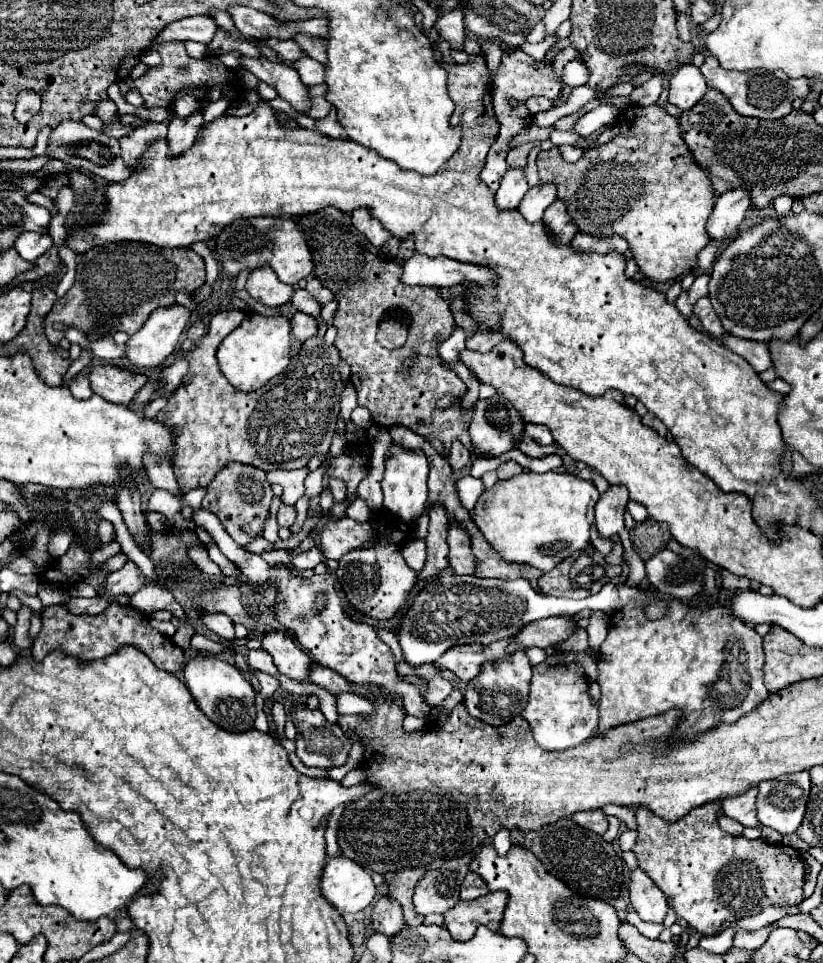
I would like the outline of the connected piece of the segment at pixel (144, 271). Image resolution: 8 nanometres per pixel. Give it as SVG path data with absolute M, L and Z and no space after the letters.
M112 242L100 248L92 248L90 252L82 254L78 268L76 268L76 282L74 286L66 292L64 298L60 298L50 314L44 320L44 330L46 338L50 340L52 346L58 346L58 342L64 338L64 332L56 330L54 324L66 324L66 326L76 326L84 334L90 334L98 328L106 330L106 336L122 330L126 334L134 334L142 328L146 318L150 316L152 310L160 306L172 306L176 292L184 290L186 294L192 294L206 282L206 270L204 270L204 260L194 252L194 250L170 250L170 248L158 248L152 244L144 242Z

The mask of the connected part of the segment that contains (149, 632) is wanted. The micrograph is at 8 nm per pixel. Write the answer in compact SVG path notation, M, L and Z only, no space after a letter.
M110 604L104 612L96 616L88 616L88 614L78 616L68 612L64 606L44 608L42 630L32 644L32 658L40 660L52 650L62 650L64 654L72 654L80 660L100 660L104 656L114 654L120 646L136 646L160 670L166 672L178 672L184 664L184 652L178 646L174 646L170 638L166 638L156 628L152 628L146 614L140 614L140 610L132 610L132 606L120 606L120 604Z

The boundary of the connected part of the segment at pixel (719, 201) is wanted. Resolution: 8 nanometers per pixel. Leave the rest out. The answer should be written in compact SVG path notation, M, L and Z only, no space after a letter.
M726 190L716 196L714 210L708 218L706 230L712 240L732 240L746 216L746 210L752 206L746 190Z

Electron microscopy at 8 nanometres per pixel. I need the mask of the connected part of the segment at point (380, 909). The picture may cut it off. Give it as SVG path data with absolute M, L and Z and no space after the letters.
M380 896L380 900L374 904L372 910L372 926L376 932L392 938L394 934L398 934L400 928L404 928L404 916L402 916L402 908L400 904L386 896Z

